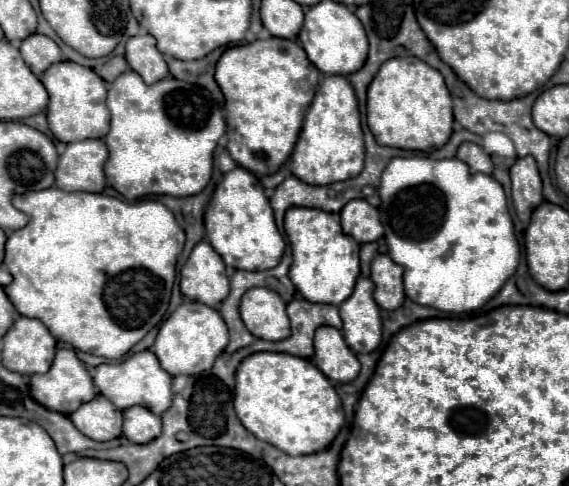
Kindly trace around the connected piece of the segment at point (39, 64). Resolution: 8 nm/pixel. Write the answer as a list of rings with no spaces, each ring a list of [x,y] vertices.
[[[30,34],[20,42],[20,54],[32,74],[40,76],[48,66],[62,60],[62,52],[54,40],[42,34]]]

